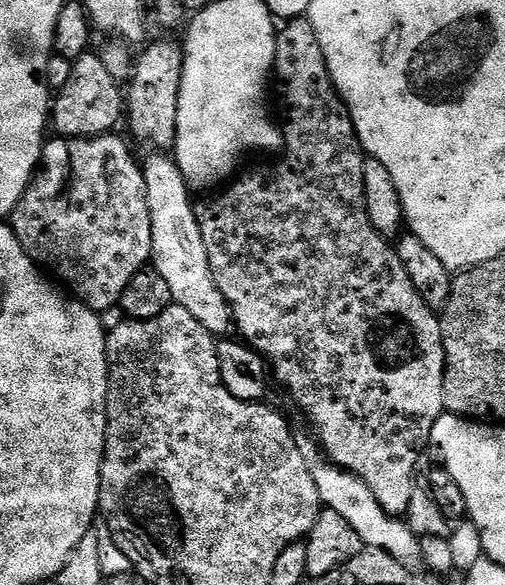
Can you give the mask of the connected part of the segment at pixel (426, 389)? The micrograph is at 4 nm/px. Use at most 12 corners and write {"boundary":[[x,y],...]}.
{"boundary":[[307,18],[281,160],[202,204],[236,335],[401,518],[441,318]]}

